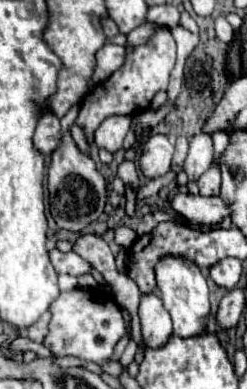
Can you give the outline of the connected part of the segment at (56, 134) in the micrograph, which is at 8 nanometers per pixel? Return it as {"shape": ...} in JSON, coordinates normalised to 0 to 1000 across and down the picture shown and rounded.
{"shape":[[[211,288],[170,293],[154,329],[138,339],[138,370],[170,396],[194,396],[194,401],[251,370],[251,324]]]}

